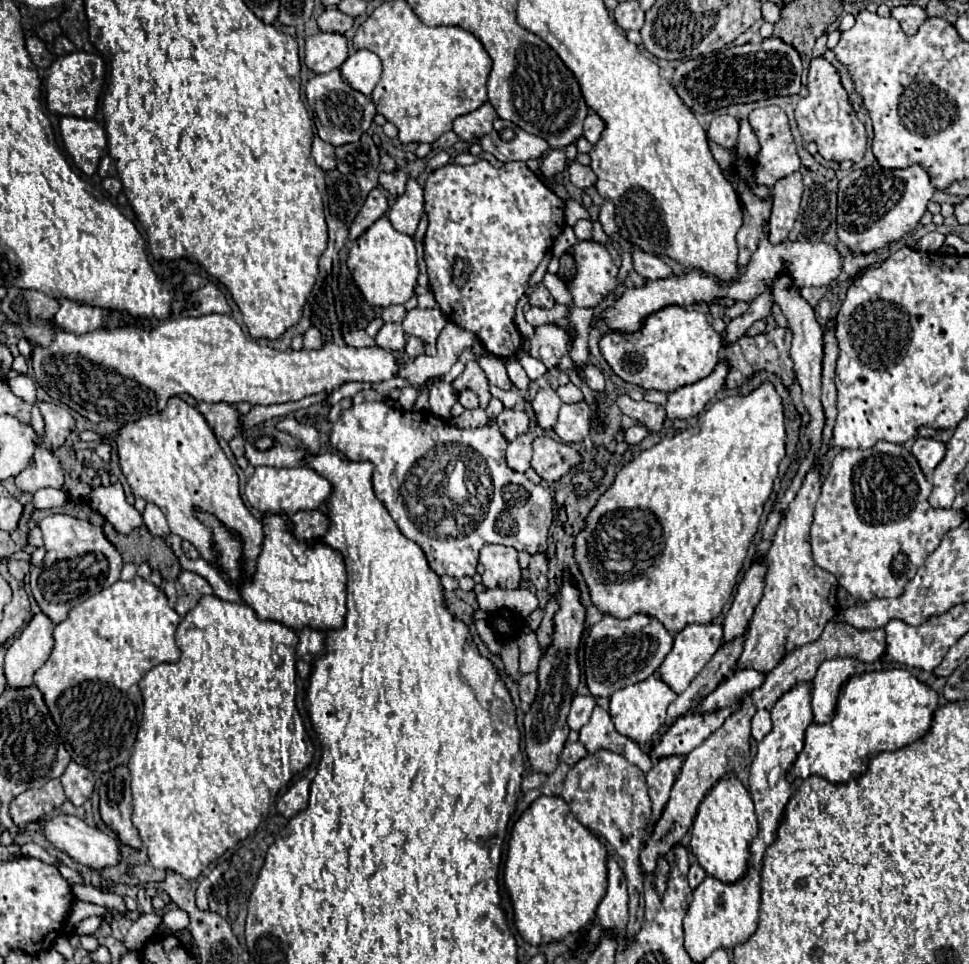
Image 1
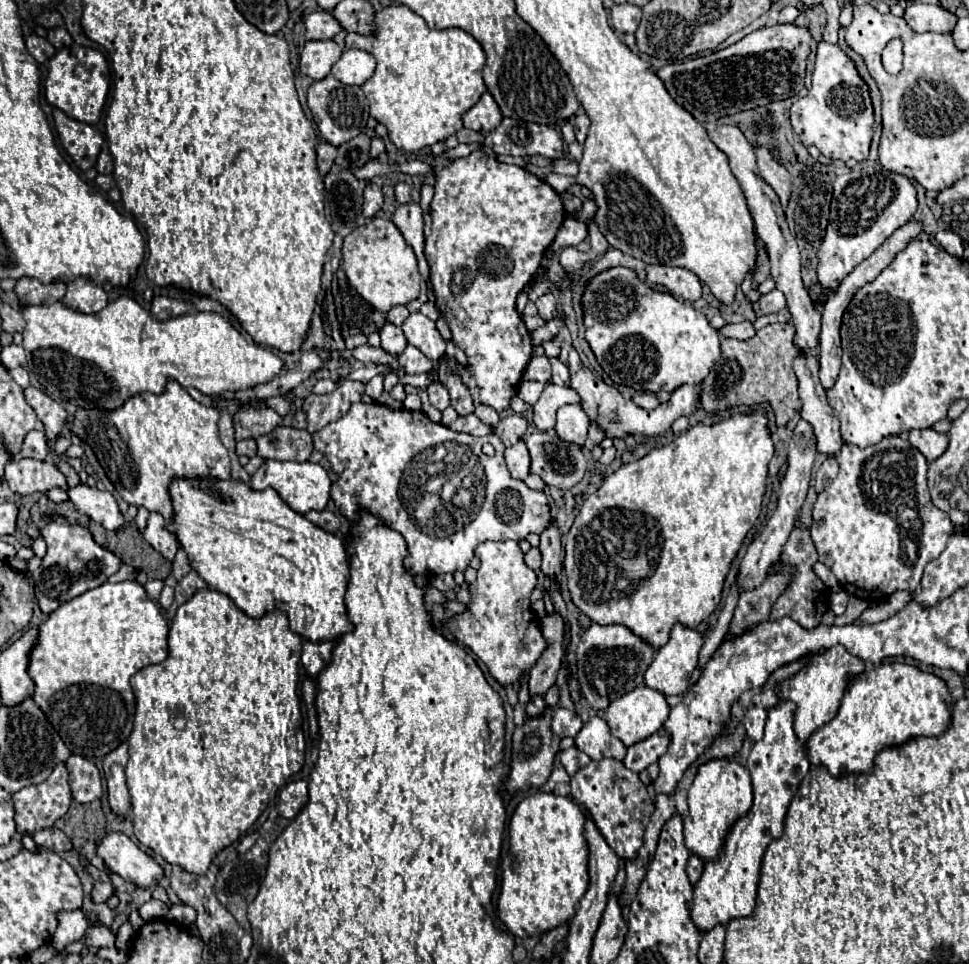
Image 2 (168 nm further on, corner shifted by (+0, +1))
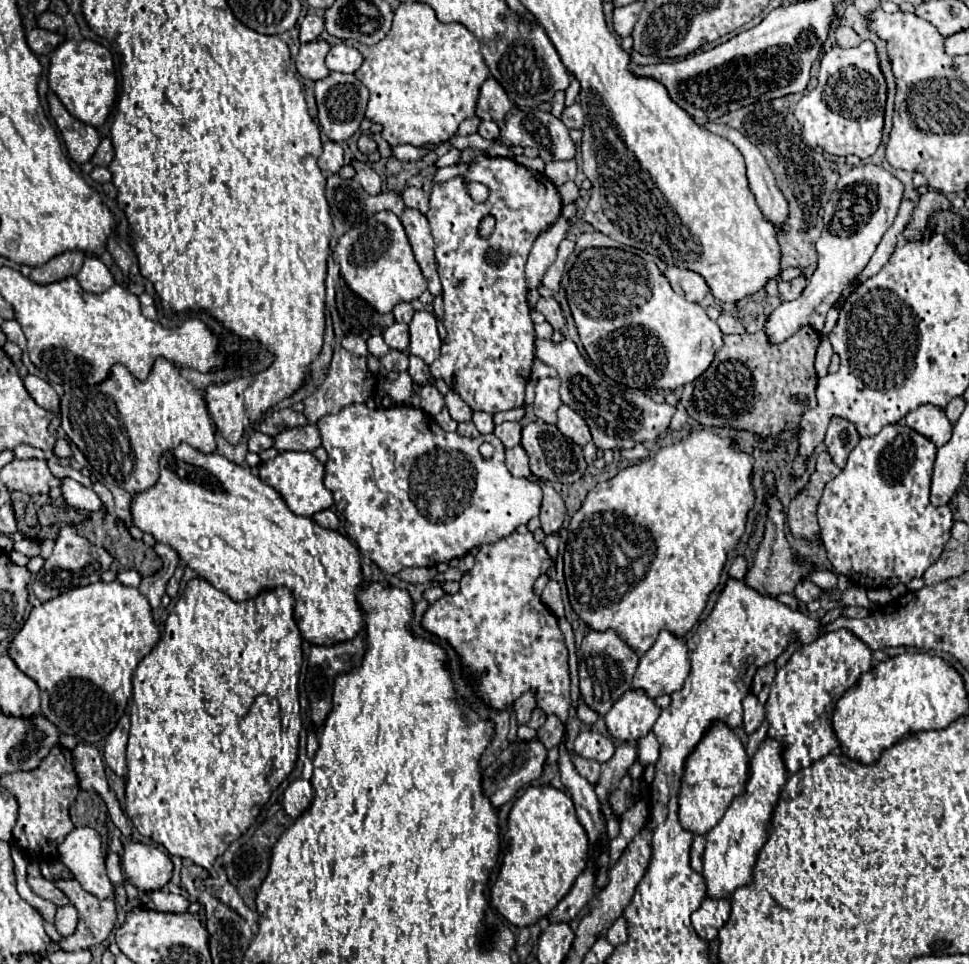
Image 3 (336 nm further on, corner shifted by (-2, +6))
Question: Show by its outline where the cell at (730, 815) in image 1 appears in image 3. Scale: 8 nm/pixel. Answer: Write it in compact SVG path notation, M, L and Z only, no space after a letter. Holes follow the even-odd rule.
M713 722L685 760L679 790L679 822L693 834L707 834L725 814L735 796L743 794L749 758L739 736L723 722Z

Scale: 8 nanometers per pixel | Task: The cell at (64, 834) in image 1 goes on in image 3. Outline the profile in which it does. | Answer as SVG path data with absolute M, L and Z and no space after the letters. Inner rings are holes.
M129 840L123 854L123 870L139 890L153 892L171 880L173 862L157 846Z

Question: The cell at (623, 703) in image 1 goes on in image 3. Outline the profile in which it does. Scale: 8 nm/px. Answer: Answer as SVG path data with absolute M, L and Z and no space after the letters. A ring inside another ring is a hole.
M629 690L607 712L607 732L621 742L637 742L653 728L659 714L661 710L643 690Z

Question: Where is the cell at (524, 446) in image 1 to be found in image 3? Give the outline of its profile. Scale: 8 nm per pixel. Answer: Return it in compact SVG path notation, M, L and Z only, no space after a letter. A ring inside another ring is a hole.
M515 446L515 448L509 448L505 452L505 464L509 468L509 472L515 476L515 478L531 478L531 470L529 470L529 462L527 462L527 454L523 450L523 446Z

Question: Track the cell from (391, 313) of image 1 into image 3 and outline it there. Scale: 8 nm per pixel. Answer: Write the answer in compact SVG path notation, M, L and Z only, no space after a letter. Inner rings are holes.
M401 302L401 304L397 304L397 306L393 308L393 316L395 316L397 322L409 324L411 318L413 318L413 314L415 314L415 310L413 310L411 304L407 304L407 302Z

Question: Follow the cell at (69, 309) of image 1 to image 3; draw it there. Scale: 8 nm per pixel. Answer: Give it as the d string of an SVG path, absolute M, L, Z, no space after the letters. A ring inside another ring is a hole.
M87 256L87 260L83 262L83 268L77 274L79 284L83 286L83 290L87 292L105 292L107 288L111 288L115 284L111 272L97 256Z

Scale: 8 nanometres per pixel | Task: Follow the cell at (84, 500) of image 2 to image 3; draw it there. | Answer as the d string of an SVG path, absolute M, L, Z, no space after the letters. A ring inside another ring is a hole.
M73 478L61 480L61 494L63 494L65 502L77 510L95 512L95 510L103 508L103 502L99 500L99 496L91 488L85 488L83 484L79 484Z

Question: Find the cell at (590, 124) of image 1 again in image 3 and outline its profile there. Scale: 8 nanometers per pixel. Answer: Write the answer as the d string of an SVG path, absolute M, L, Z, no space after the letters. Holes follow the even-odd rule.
M577 102L573 106L567 106L561 114L561 120L567 128L579 128L581 130L583 128L583 110L581 110L581 106Z

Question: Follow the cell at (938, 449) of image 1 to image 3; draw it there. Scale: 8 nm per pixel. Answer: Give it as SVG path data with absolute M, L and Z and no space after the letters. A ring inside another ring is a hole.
M923 404L917 410L909 412L905 416L905 422L909 428L917 430L919 434L927 436L935 446L943 446L951 438L951 422L945 416L945 410L939 406Z

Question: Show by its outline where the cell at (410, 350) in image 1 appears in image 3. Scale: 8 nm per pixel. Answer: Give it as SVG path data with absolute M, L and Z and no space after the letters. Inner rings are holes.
M409 356L409 374L411 374L411 378L413 378L413 382L415 384L419 384L419 386L425 386L425 384L429 384L431 380L431 372L429 372L429 366L421 360L421 358L417 358L417 356Z

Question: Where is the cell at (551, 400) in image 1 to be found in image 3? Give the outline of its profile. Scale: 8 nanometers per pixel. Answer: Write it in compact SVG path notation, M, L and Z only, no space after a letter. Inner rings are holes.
M541 378L535 388L535 416L547 424L555 424L561 404L563 402L559 398L559 378Z

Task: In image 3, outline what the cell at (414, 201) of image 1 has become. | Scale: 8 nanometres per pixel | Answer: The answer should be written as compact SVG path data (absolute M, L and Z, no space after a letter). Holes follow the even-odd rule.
M407 208L401 216L401 222L403 222L407 238L413 246L415 260L417 260L417 264L419 264L425 280L427 280L429 292L433 296L439 296L441 294L441 282L439 282L437 264L435 264L435 256L433 256L433 236L431 236L427 218L421 212Z

